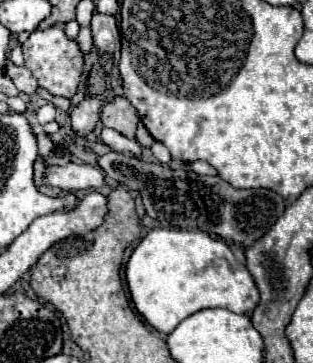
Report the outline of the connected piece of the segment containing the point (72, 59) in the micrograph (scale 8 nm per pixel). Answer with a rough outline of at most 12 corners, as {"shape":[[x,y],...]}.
{"shape":[[60,25],[22,43],[24,63],[52,95],[74,97],[84,55]]}

